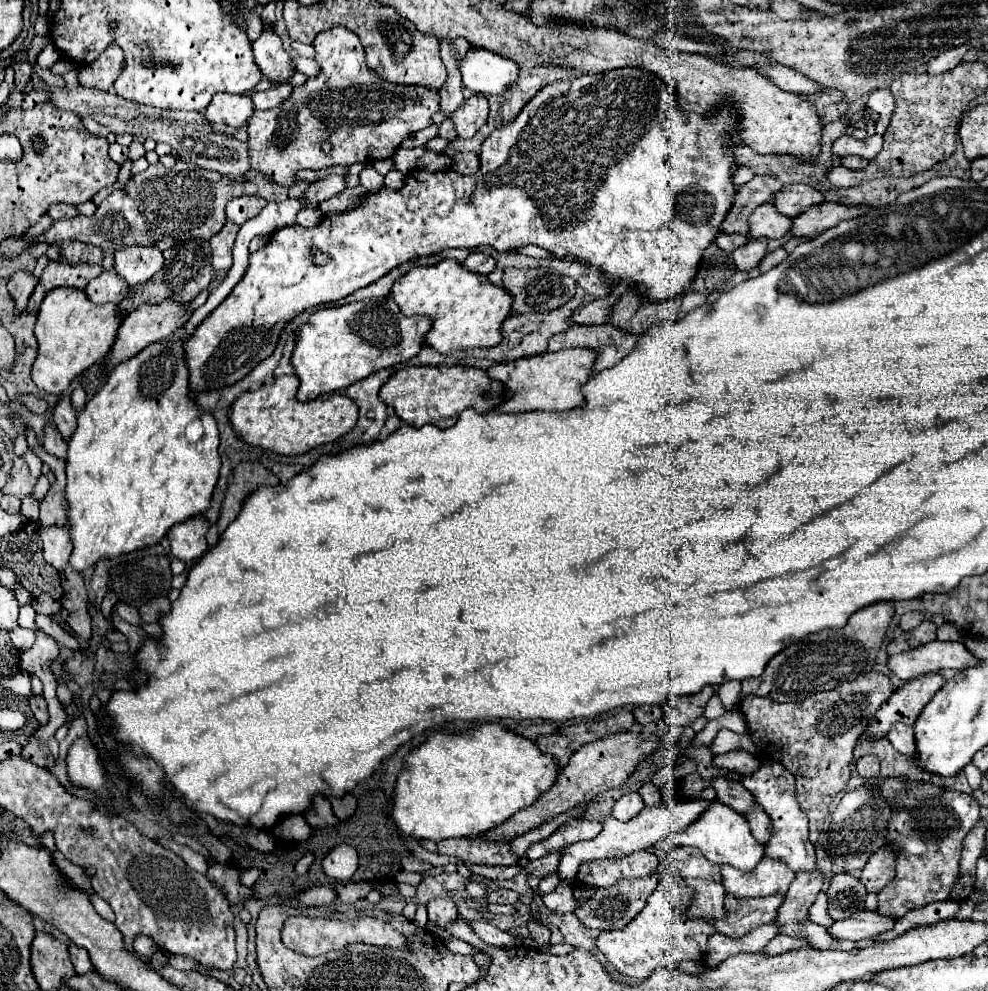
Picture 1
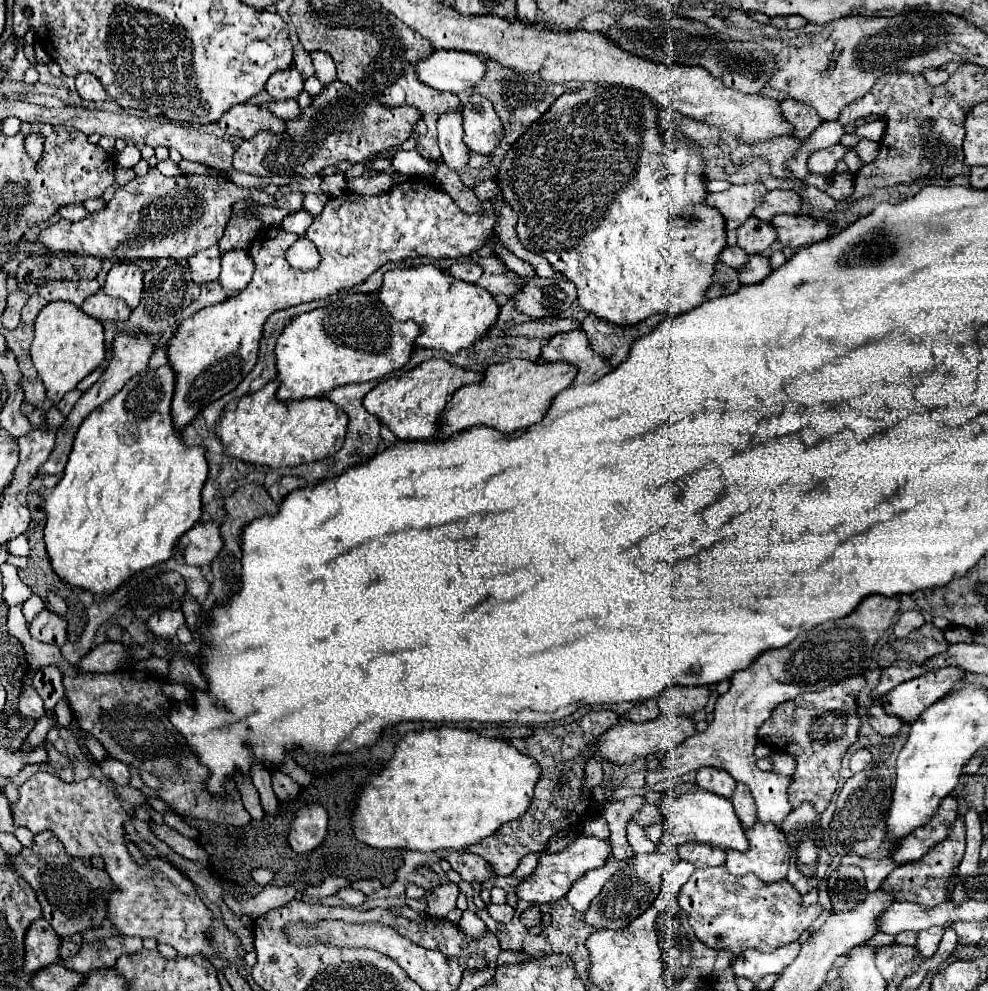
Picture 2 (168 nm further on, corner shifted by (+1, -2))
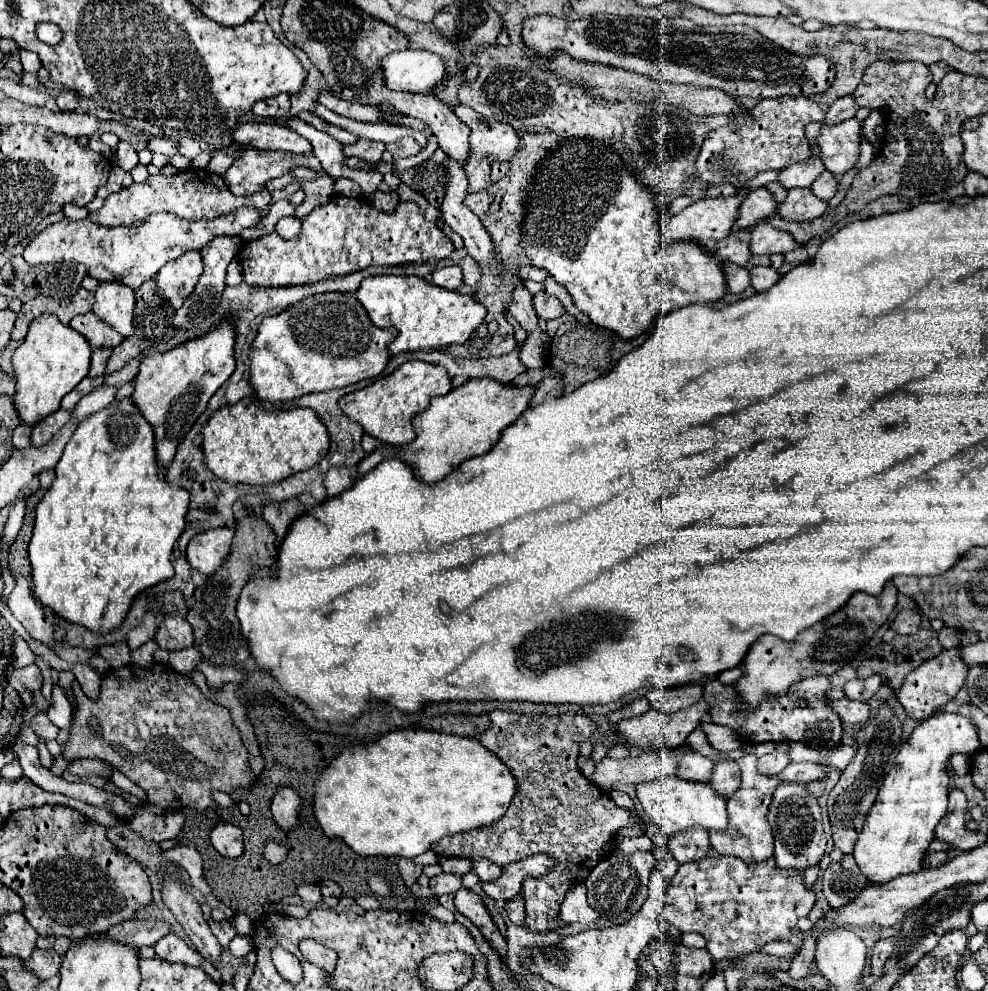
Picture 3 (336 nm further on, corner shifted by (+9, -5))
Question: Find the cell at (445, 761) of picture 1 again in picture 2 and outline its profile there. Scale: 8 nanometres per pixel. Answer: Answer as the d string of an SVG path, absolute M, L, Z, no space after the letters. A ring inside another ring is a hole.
M449 726L409 732L397 744L389 764L379 774L373 774L357 794L353 830L357 840L373 848L409 848L419 852L435 852L441 848L463 850L493 834L501 824L523 816L539 778L541 768L537 760L521 754L505 740L485 738L473 730Z

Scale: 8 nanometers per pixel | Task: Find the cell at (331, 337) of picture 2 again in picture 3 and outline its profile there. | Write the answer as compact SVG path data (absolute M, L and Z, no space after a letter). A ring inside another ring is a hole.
M355 293L311 295L259 323L249 351L249 381L255 397L265 403L349 387L363 379L373 379L385 369L389 361L387 343L395 337L397 329L379 329L369 323Z

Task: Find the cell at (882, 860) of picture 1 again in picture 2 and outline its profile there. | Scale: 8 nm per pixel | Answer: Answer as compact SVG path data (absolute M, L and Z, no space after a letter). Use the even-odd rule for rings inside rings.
M953 796L943 798L937 812L931 816L931 820L925 826L915 828L905 838L901 838L901 842L897 844L897 848L893 848L889 856L891 862L895 866L903 866L911 860L919 860L933 844L945 840L947 826L955 820L957 810L959 810L959 802Z

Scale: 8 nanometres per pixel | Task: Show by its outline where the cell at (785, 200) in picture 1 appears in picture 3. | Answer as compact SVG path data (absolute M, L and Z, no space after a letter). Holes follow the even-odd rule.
M765 187L749 189L739 205L739 215L735 219L735 227L753 227L759 219L767 219L775 213L777 203L773 195Z

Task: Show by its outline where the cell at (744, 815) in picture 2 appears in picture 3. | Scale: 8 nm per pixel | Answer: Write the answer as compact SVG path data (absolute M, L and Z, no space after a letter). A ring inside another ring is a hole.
M729 759L729 761L721 761L715 763L713 767L713 777L711 777L711 785L713 789L721 795L721 797L729 797L733 795L733 791L739 785L739 765L737 761Z

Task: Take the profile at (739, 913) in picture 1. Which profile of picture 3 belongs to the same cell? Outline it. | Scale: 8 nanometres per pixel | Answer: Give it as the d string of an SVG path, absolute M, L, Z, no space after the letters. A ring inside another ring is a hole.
M709 849L705 859L679 865L675 877L671 879L665 891L665 905L661 911L661 919L671 923L679 931L697 931L707 939L707 951L715 961L725 957L743 957L753 953L757 947L775 941L777 937L789 939L791 929L797 925L799 917L809 915L815 905L815 893L803 881L803 871L779 869L775 865L775 857L765 859L761 863L745 863L739 857L722 855ZM705 863L705 871L699 865Z

